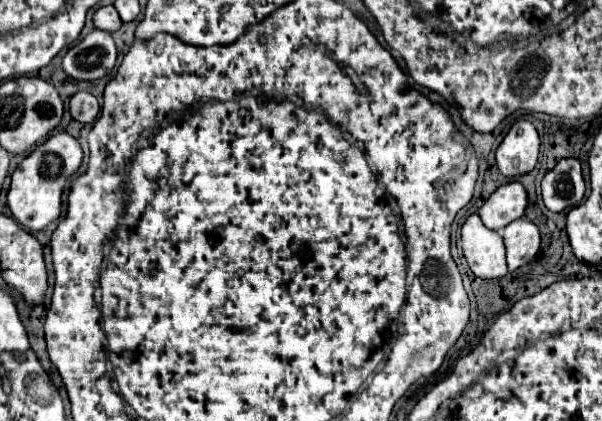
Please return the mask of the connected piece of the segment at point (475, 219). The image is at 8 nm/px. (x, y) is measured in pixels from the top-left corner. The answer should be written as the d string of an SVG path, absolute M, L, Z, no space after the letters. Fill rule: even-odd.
M476 212L462 226L462 250L478 278L502 278L508 272L504 238L496 230L486 228Z

